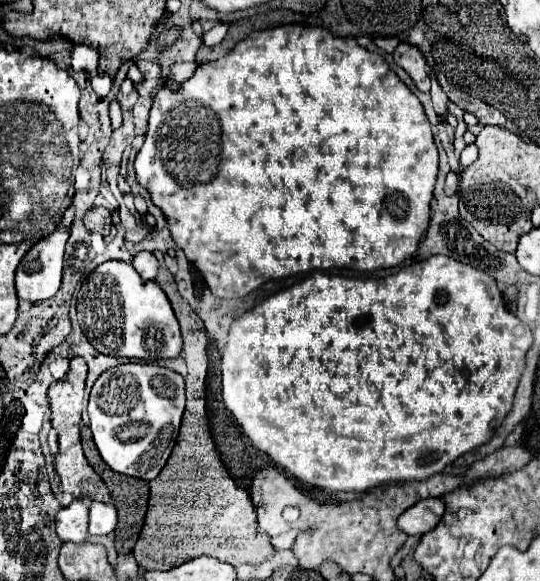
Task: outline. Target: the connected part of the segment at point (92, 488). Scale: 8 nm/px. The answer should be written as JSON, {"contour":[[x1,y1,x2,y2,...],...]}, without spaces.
{"contour":[[82,357,70,359,70,371,62,381,56,381,48,389,50,407,52,407,52,427,58,431,58,453,54,457,56,473,60,477,60,487,64,493,74,495,76,499,88,497,94,501,108,501,108,489,96,471,88,465,82,445,80,445,80,415,84,411,84,383,86,383,86,361]]}

